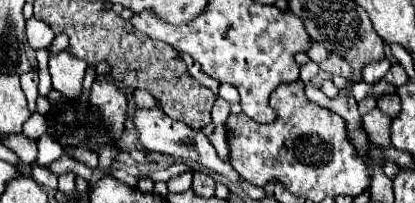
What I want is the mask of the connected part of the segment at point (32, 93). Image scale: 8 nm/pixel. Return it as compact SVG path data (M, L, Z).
M35 71L21 75L21 87L23 87L25 95L27 95L27 101L29 101L29 109L31 109L31 113L35 113L35 101L37 101L37 81L39 81L39 77L37 77L37 73L35 73Z

